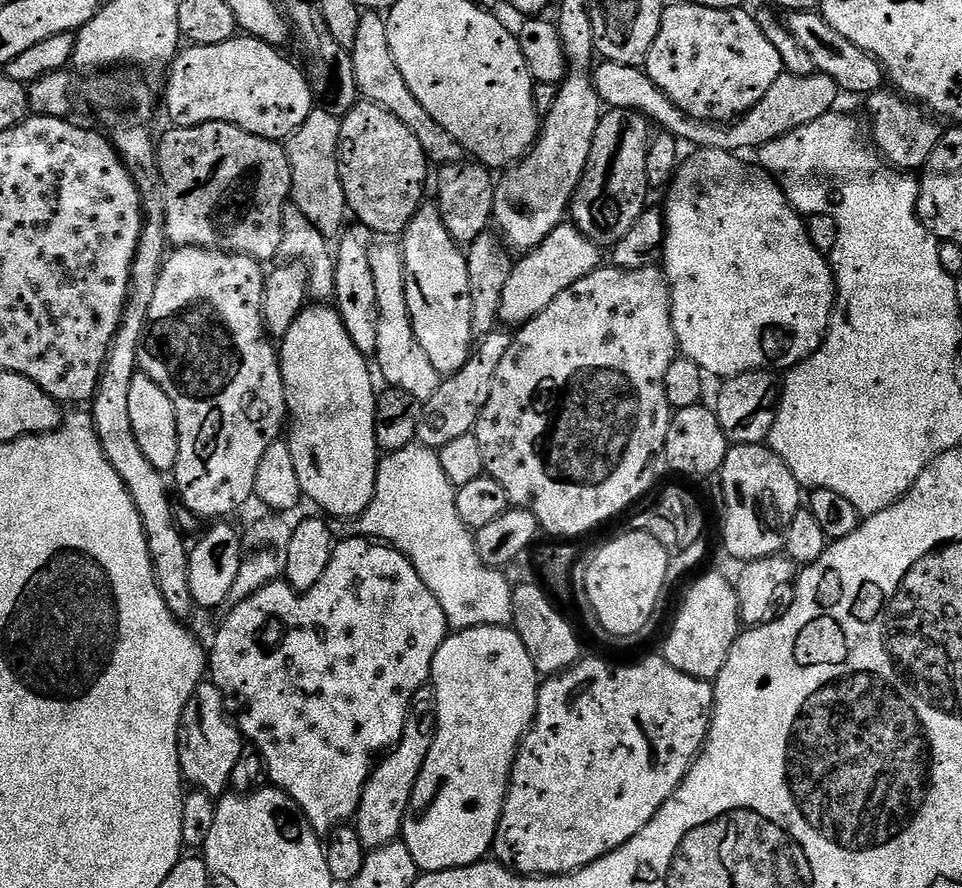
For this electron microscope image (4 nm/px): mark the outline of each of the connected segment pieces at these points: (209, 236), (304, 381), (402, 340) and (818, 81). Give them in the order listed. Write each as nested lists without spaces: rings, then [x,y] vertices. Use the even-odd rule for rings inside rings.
[[[206,122],[189,128],[169,127],[164,137],[159,137],[156,144],[156,161],[160,167],[160,177],[164,183],[164,235],[169,245],[176,248],[215,248],[218,252],[237,252],[240,256],[249,256],[261,262],[276,260],[282,246],[282,230],[284,229],[284,208],[290,203],[292,194],[292,171],[288,161],[288,153],[283,143],[258,138],[246,130],[226,122]]]
[[[308,306],[305,307],[304,311],[300,312],[298,314],[298,318],[294,322],[294,326],[290,326],[290,330],[282,339],[279,341],[278,344],[278,355],[280,357],[280,369],[282,370],[282,382],[284,383],[284,393],[286,394],[286,406],[288,407],[288,415],[287,419],[290,421],[290,423],[287,425],[286,428],[286,439],[288,441],[288,445],[290,446],[290,454],[294,454],[294,470],[298,470],[298,486],[300,487],[301,493],[307,499],[311,500],[313,505],[317,509],[320,508],[327,514],[329,517],[332,518],[355,518],[363,514],[363,512],[368,509],[370,506],[370,502],[374,498],[374,486],[376,485],[376,466],[378,463],[378,449],[376,447],[376,435],[374,434],[374,414],[376,413],[376,398],[378,395],[377,389],[372,389],[372,376],[374,380],[374,372],[373,369],[370,367],[369,361],[363,356],[363,354],[360,353],[358,350],[358,346],[354,346],[354,342],[350,342],[350,334],[346,330],[346,326],[342,322],[342,318],[337,314],[335,307],[332,306]]]
[[[380,242],[370,251],[370,271],[374,274],[376,292],[378,293],[378,346],[374,357],[378,376],[389,388],[406,390],[406,394],[414,394],[421,402],[428,400],[434,390],[438,390],[441,375],[430,363],[430,358],[422,346],[418,346],[418,338],[414,338],[414,326],[410,322],[410,310],[406,306],[406,278],[404,277],[404,253],[392,242]]]
[[[604,60],[593,69],[592,73],[595,88],[607,107],[642,112],[655,125],[660,124],[665,133],[679,141],[686,140],[699,149],[722,149],[730,153],[743,152],[742,150],[746,148],[759,149],[760,146],[793,132],[798,126],[808,125],[833,111],[840,98],[837,84],[828,75],[816,73],[802,76],[784,73],[779,76],[773,86],[770,86],[770,90],[766,92],[762,101],[756,103],[751,110],[737,117],[736,120],[724,123],[695,119],[684,111],[678,110],[678,106],[674,106],[666,98],[666,94],[658,90],[656,84],[641,67]]]

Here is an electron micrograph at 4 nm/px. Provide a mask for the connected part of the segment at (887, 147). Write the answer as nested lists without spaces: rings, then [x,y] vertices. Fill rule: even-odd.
[[[888,86],[878,89],[877,92],[871,92],[866,97],[866,104],[868,104],[868,120],[872,123],[871,143],[875,151],[897,170],[923,169],[942,135],[942,128],[935,124],[937,121],[921,105],[909,102],[899,91]]]

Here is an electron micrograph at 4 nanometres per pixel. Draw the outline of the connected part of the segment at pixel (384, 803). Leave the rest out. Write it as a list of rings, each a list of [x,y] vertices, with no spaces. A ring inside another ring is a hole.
[[[435,699],[413,700],[411,708],[408,709],[408,717],[400,741],[373,767],[362,790],[360,805],[354,817],[354,827],[364,849],[381,848],[401,839],[404,819],[408,813],[410,798],[414,794],[416,779],[418,774],[422,774],[422,766],[426,766],[426,754],[430,754],[430,746],[434,746],[435,737]]]

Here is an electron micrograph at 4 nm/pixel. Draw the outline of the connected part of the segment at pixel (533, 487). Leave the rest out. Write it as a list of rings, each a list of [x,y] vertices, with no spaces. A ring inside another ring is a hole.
[[[601,266],[601,267],[598,267],[598,268],[595,268],[595,270],[593,270],[593,272],[591,272],[591,273],[590,273],[590,274],[586,274],[586,275],[585,275],[585,276],[583,276],[583,278],[582,278],[582,279],[580,279],[580,280],[579,280],[579,281],[578,281],[578,282],[574,282],[574,286],[570,286],[570,290],[562,290],[562,294],[558,294],[558,298],[554,298],[554,302],[550,302],[550,306],[546,306],[546,310],[542,310],[542,314],[538,314],[538,315],[537,315],[537,316],[536,316],[536,317],[535,317],[535,318],[534,318],[534,319],[532,319],[532,320],[529,320],[529,321],[528,321],[528,323],[527,323],[527,324],[525,324],[525,325],[523,325],[523,327],[521,327],[521,328],[520,328],[520,329],[519,329],[519,331],[517,331],[517,332],[516,332],[516,333],[515,333],[515,335],[513,335],[513,337],[512,337],[512,341],[511,341],[511,342],[510,342],[510,350],[506,350],[506,354],[505,354],[505,356],[504,356],[504,357],[503,357],[503,358],[502,358],[502,363],[500,363],[500,365],[498,365],[498,374],[494,374],[494,386],[490,386],[490,399],[489,399],[489,400],[487,400],[487,401],[486,401],[486,406],[485,406],[485,407],[484,407],[484,409],[483,409],[483,410],[482,410],[482,414],[481,414],[481,415],[480,415],[480,417],[479,417],[479,418],[478,418],[478,422],[477,422],[477,423],[476,423],[476,427],[475,427],[475,429],[474,429],[474,434],[475,434],[475,436],[476,436],[476,437],[477,437],[477,438],[478,438],[478,446],[482,446],[482,462],[483,462],[483,463],[484,463],[484,470],[485,470],[485,473],[486,473],[486,474],[487,474],[487,475],[488,475],[488,476],[489,476],[489,477],[490,477],[490,478],[494,478],[494,482],[498,482],[498,486],[502,486],[502,490],[506,490],[506,498],[507,498],[507,499],[508,499],[508,503],[509,503],[509,505],[512,505],[512,506],[515,506],[515,507],[518,507],[518,508],[525,508],[525,509],[526,509],[526,510],[527,510],[527,512],[529,512],[529,513],[530,513],[530,514],[534,514],[534,518],[535,518],[535,519],[536,519],[536,520],[537,520],[537,521],[538,521],[538,523],[539,523],[539,524],[540,524],[540,527],[541,527],[541,529],[543,529],[543,531],[544,531],[544,532],[545,532],[545,533],[546,533],[546,532],[547,532],[547,531],[548,531],[548,532],[549,532],[549,534],[550,534],[550,535],[549,535],[549,537],[552,537],[552,538],[577,538],[577,537],[576,537],[576,536],[584,536],[584,535],[586,535],[586,534],[587,534],[587,532],[588,532],[588,531],[590,531],[590,530],[591,530],[591,528],[596,528],[596,527],[598,527],[598,526],[599,526],[599,524],[604,524],[604,523],[606,523],[606,522],[607,522],[607,520],[608,520],[608,519],[610,519],[610,518],[611,518],[611,516],[616,516],[616,515],[618,515],[618,514],[619,514],[619,512],[624,512],[624,511],[626,511],[626,510],[627,510],[627,508],[628,508],[628,507],[630,507],[630,506],[631,506],[631,504],[632,504],[632,503],[634,503],[634,502],[635,502],[635,500],[636,500],[636,499],[638,499],[638,498],[639,498],[639,496],[640,496],[640,495],[642,495],[642,494],[643,494],[643,492],[644,492],[644,475],[646,475],[646,474],[647,474],[647,472],[648,472],[648,467],[650,467],[650,466],[651,466],[651,464],[652,464],[652,459],[654,459],[654,458],[655,458],[655,456],[656,456],[656,459],[657,459],[657,457],[659,457],[659,456],[660,456],[660,455],[661,455],[661,453],[663,453],[663,450],[664,450],[664,443],[665,443],[665,442],[666,442],[666,430],[667,430],[667,429],[668,429],[668,427],[669,427],[669,426],[670,426],[670,422],[671,422],[671,421],[672,421],[672,413],[673,413],[673,411],[674,411],[674,410],[673,410],[673,409],[672,409],[672,408],[671,408],[671,407],[670,407],[670,405],[669,405],[669,404],[668,404],[668,399],[667,399],[667,398],[666,398],[666,390],[665,390],[665,389],[664,389],[664,379],[665,379],[665,378],[666,378],[666,370],[670,370],[670,362],[674,362],[674,361],[675,361],[675,360],[676,360],[676,357],[677,357],[677,355],[678,355],[678,345],[677,345],[677,343],[676,343],[676,335],[675,335],[675,334],[674,334],[674,326],[673,326],[673,325],[672,325],[672,295],[671,295],[671,294],[670,294],[670,290],[669,290],[669,289],[668,289],[668,280],[667,280],[667,278],[666,278],[666,277],[664,277],[664,273],[663,273],[663,271],[661,271],[661,269],[660,269],[660,268],[659,268],[659,267],[656,267],[656,266],[653,266],[653,267],[650,267],[650,268],[643,268],[643,269],[642,269],[642,270],[622,270],[622,269],[621,269],[621,268],[613,268],[613,267],[611,267],[611,266]]]

